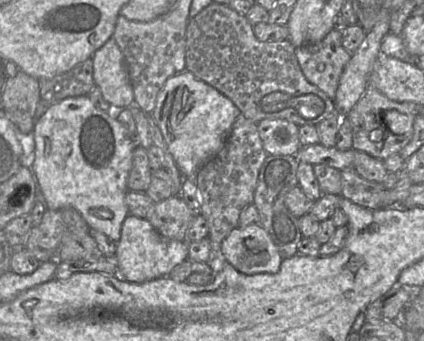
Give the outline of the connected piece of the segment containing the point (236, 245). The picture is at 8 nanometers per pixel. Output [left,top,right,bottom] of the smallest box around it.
[221,223,283,275]

